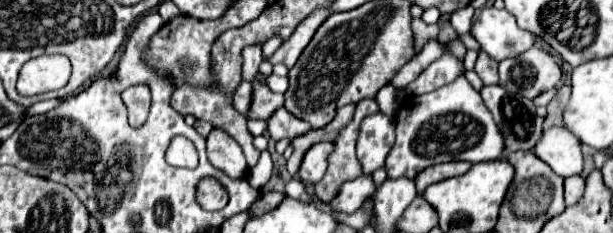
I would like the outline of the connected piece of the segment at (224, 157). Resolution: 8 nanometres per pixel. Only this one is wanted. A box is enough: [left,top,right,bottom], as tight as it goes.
[207,128,249,178]

